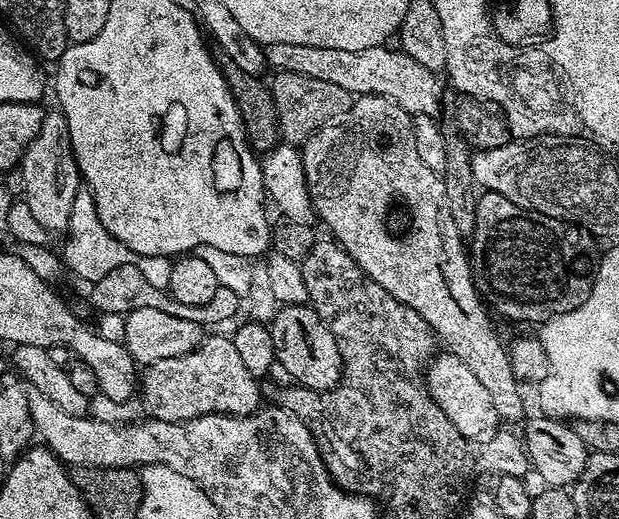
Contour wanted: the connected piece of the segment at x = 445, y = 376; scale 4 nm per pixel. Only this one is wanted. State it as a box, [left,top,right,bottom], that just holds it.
[424,353,500,441]

